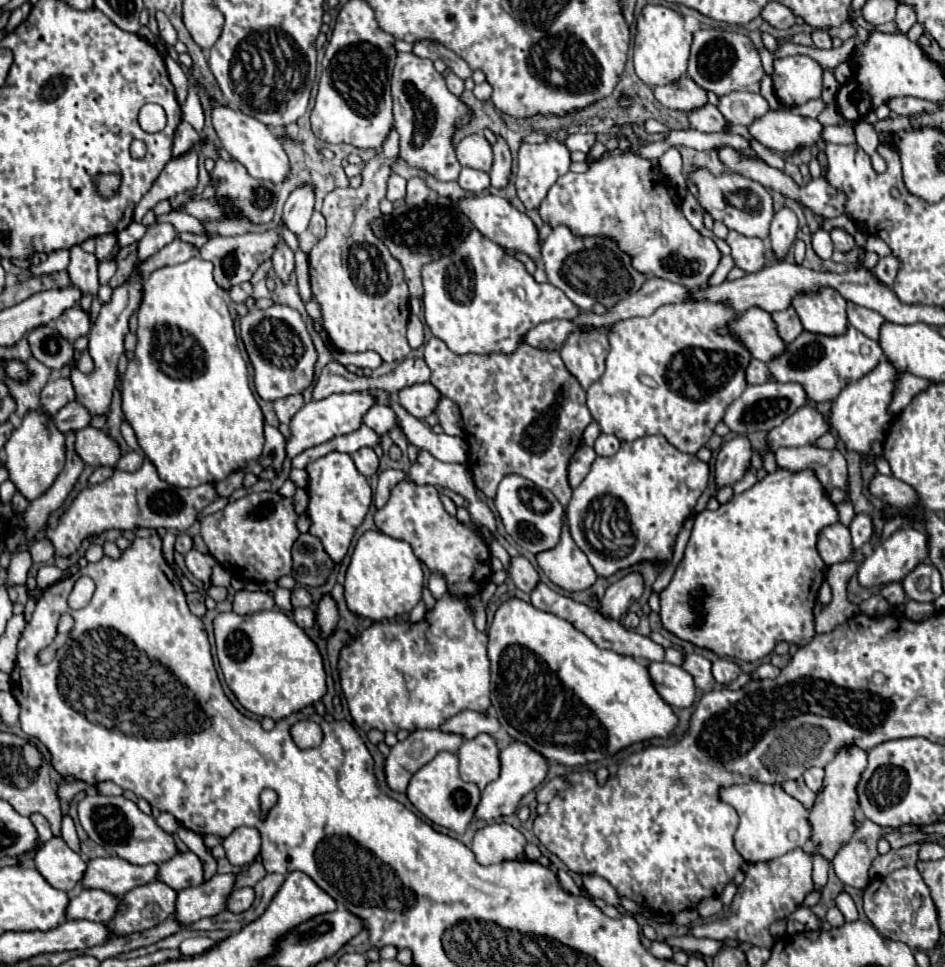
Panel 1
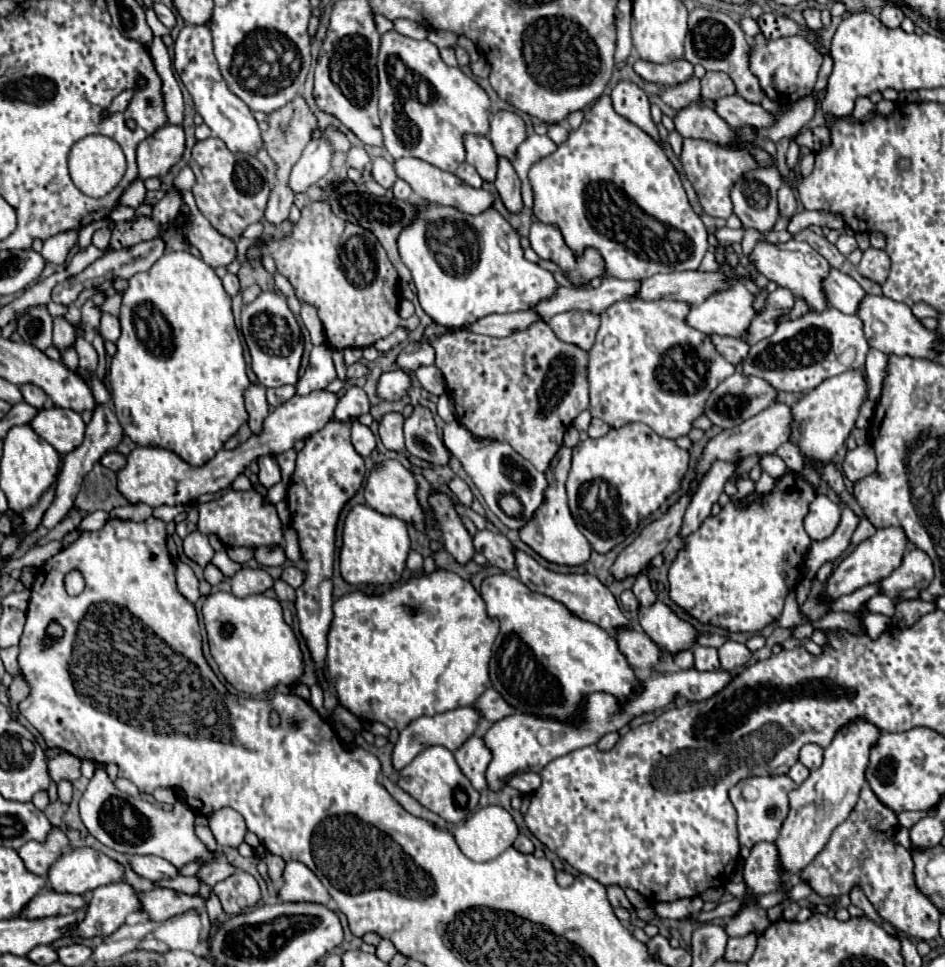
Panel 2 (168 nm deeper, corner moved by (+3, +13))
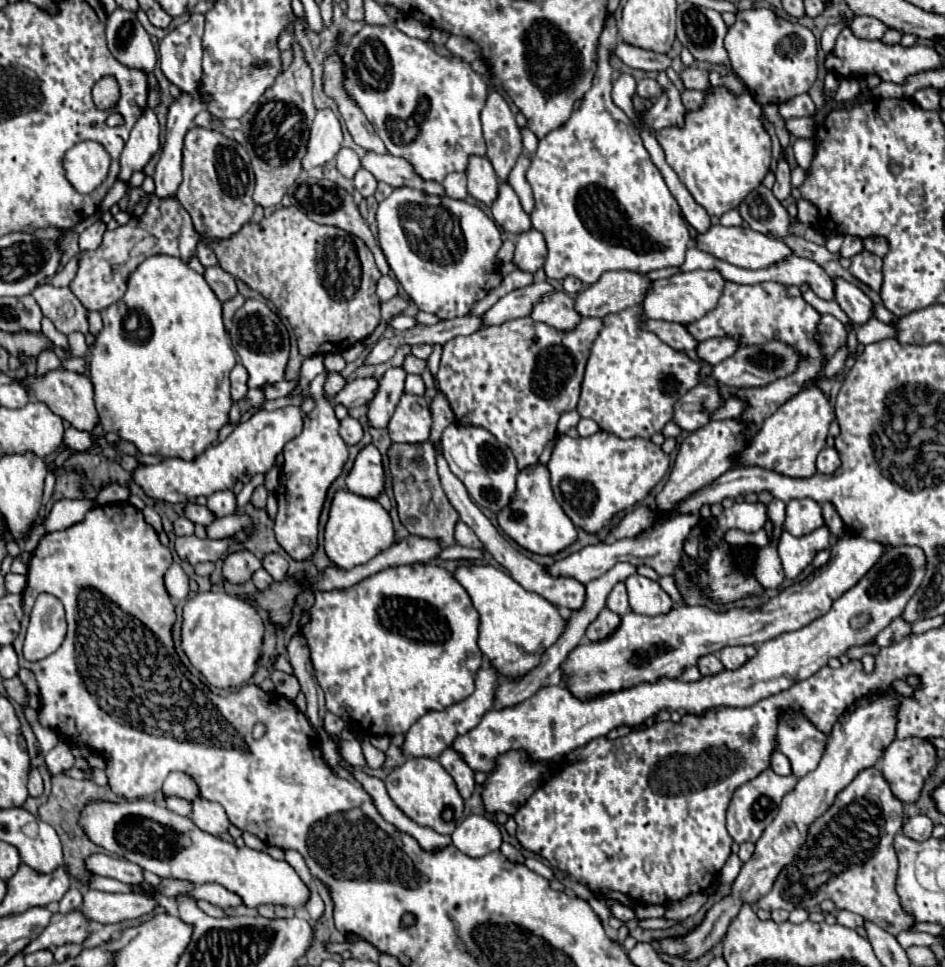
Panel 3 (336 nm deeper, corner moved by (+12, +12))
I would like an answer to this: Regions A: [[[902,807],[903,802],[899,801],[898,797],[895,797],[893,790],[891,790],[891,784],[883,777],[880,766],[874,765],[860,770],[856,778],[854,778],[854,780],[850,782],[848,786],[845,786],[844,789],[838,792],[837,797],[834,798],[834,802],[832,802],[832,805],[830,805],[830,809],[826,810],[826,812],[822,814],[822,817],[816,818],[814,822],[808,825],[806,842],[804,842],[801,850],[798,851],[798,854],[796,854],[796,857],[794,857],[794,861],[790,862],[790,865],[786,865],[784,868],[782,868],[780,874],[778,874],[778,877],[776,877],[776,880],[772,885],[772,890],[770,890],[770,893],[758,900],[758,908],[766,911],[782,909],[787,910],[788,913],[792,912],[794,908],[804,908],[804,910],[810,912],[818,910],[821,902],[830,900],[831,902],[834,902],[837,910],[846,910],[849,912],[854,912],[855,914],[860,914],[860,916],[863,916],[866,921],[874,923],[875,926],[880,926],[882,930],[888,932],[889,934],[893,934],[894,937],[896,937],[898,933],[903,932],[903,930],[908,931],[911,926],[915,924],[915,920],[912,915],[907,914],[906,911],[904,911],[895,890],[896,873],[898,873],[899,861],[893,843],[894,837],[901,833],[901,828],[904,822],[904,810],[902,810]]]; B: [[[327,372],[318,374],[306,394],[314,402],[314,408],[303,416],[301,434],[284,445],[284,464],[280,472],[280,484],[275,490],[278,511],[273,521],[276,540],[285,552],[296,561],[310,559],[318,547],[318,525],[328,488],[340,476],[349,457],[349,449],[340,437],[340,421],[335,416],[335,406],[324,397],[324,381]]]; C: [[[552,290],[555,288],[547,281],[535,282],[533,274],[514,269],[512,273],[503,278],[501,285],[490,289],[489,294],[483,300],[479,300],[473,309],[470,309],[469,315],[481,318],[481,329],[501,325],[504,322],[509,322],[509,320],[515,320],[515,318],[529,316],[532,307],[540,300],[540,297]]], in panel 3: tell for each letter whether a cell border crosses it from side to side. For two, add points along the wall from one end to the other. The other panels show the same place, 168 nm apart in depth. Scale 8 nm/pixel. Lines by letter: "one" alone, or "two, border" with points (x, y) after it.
A: one
B: one
C: two, border (534, 282), (524, 287), (512, 289), (500, 297), (479, 317)

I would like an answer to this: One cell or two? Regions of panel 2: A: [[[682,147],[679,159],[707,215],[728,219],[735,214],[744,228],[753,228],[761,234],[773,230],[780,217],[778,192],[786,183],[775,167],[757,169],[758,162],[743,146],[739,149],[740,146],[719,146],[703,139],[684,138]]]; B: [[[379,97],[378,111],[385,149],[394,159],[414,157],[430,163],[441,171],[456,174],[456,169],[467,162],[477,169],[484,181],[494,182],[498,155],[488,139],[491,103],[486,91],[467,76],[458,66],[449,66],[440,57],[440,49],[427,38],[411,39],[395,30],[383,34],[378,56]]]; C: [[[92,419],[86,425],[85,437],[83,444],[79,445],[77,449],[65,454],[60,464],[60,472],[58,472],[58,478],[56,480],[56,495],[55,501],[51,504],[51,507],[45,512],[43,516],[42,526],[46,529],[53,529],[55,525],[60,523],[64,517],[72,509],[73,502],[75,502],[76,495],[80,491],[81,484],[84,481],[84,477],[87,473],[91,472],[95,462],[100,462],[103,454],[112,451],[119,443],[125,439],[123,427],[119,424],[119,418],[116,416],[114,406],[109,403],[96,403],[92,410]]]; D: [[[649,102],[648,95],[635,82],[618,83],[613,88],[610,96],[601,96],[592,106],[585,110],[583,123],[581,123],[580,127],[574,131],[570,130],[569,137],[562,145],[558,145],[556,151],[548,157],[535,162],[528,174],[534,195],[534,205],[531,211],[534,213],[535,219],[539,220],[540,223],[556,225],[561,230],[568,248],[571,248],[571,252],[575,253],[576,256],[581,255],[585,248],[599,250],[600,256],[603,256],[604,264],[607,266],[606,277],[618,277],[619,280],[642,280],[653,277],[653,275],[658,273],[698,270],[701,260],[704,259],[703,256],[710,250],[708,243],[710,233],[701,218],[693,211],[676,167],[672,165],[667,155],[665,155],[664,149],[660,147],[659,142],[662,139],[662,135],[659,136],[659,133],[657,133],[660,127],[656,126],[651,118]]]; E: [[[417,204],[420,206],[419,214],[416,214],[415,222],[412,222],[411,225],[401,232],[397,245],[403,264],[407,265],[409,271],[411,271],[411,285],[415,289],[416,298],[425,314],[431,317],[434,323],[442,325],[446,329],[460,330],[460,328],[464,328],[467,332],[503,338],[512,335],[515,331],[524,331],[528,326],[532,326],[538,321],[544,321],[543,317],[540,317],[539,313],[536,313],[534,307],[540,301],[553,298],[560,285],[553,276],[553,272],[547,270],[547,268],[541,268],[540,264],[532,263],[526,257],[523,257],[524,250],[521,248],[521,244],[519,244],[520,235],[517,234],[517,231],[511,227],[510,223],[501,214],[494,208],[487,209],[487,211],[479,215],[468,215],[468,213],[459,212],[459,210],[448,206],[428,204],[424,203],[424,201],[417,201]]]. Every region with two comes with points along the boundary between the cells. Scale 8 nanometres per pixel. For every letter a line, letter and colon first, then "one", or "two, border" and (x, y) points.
A: two, border (756, 168), (745, 172), (730, 187), (729, 198), (733, 213)
B: two, border (487, 136), (485, 134), (480, 135), (468, 132), (462, 138), (466, 161)
C: one
D: two, border (610, 96), (612, 108), (616, 112), (628, 118), (658, 142)
E: two, border (533, 308), (503, 313), (492, 312), (463, 327)

